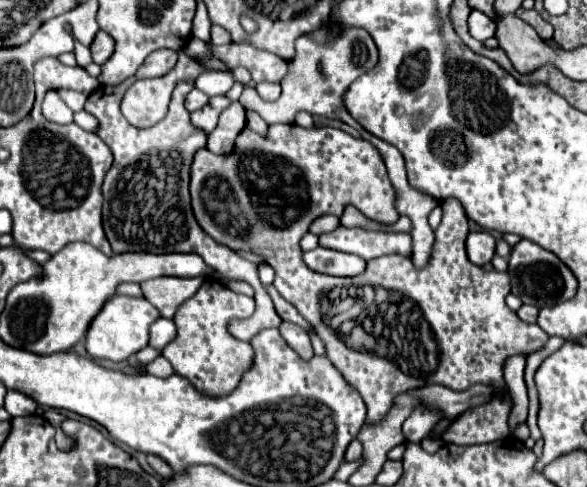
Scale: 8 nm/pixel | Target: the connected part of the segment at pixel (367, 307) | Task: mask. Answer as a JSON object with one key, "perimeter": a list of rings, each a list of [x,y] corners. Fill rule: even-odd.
{"perimeter":[[[271,124],[265,136],[253,132],[251,128],[245,128],[237,136],[235,150],[231,154],[215,156],[209,150],[199,150],[195,154],[191,164],[189,190],[193,194],[191,206],[195,218],[211,238],[215,238],[219,244],[229,246],[231,250],[247,250],[259,254],[265,258],[269,266],[273,266],[277,292],[285,300],[289,300],[299,310],[299,314],[315,328],[317,336],[325,342],[327,356],[333,362],[333,366],[341,372],[341,376],[345,376],[347,384],[351,384],[361,394],[367,406],[367,420],[365,420],[367,424],[381,422],[385,414],[391,410],[395,396],[401,394],[403,390],[413,390],[427,384],[443,384],[451,390],[467,390],[473,384],[489,384],[497,392],[501,392],[501,398],[495,398],[491,404],[485,404],[481,408],[470,408],[457,416],[443,433],[442,440],[445,444],[471,446],[489,444],[509,436],[507,420],[513,402],[505,394],[505,378],[503,378],[505,360],[515,354],[529,356],[541,350],[547,344],[549,334],[545,334],[537,324],[527,324],[519,320],[519,316],[513,310],[509,310],[509,306],[505,304],[505,296],[511,292],[507,272],[485,270],[469,262],[465,252],[465,236],[469,234],[469,228],[467,216],[459,200],[449,198],[440,203],[443,206],[443,220],[435,230],[435,244],[427,268],[417,270],[411,258],[391,254],[367,262],[367,270],[359,276],[335,278],[317,274],[309,270],[303,262],[303,252],[297,240],[303,238],[303,234],[309,230],[309,224],[315,218],[325,214],[341,218],[345,206],[349,204],[355,206],[365,218],[375,220],[379,224],[395,224],[399,218],[393,204],[395,190],[389,182],[387,168],[383,164],[383,158],[379,156],[379,150],[371,142],[363,138],[353,138],[347,132],[329,126],[301,128],[297,124]],[[229,206],[231,210],[235,206],[237,214],[241,212],[241,216],[247,220],[249,232],[245,236],[231,238]]]}

